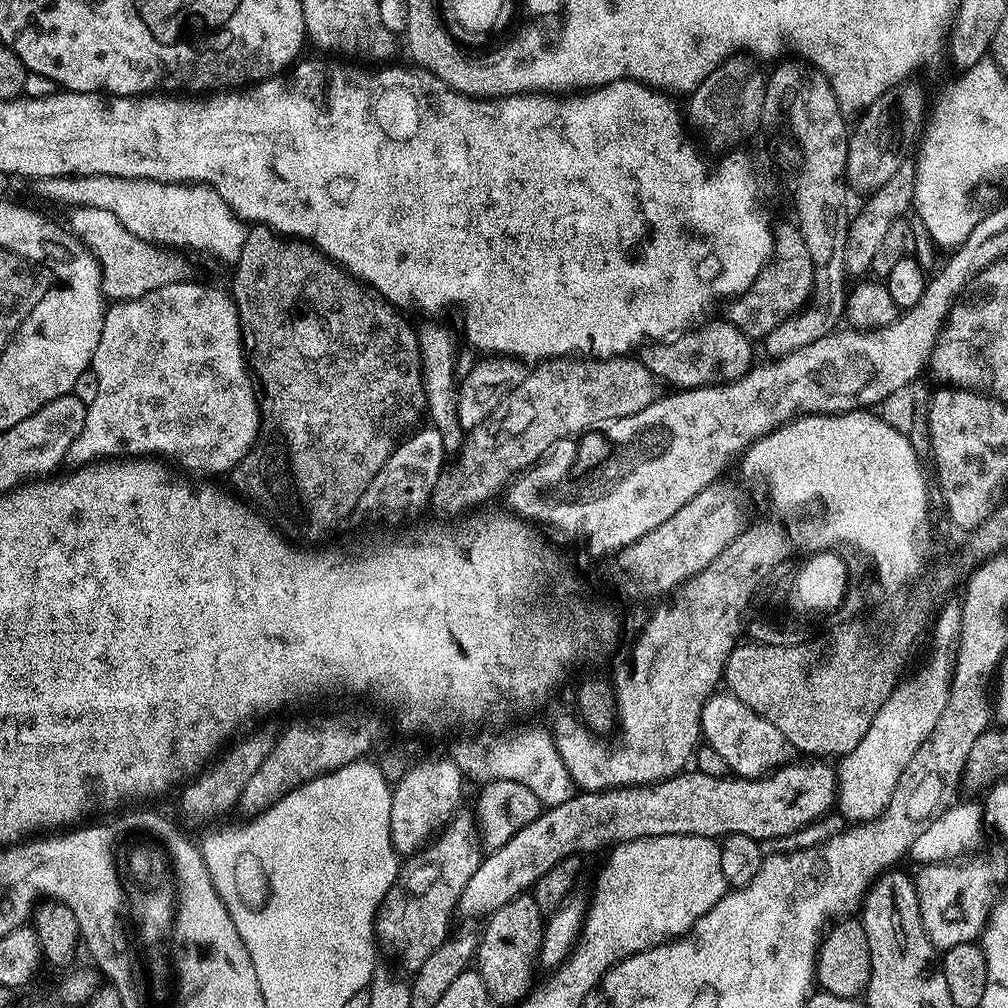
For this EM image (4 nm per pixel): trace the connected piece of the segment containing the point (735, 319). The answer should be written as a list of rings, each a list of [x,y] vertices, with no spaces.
[[[799,231],[784,232],[777,237],[774,246],[774,262],[761,272],[760,277],[753,282],[750,290],[743,296],[735,299],[732,309],[729,310],[727,319],[742,334],[746,334],[753,342],[763,341],[772,330],[791,316],[795,316],[813,299],[814,296],[814,262],[810,262],[810,250],[806,250],[806,242],[801,238]]]

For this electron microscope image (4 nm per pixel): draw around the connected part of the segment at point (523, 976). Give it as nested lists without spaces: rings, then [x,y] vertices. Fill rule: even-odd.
[[[532,894],[515,896],[510,902],[506,902],[506,906],[487,917],[485,924],[488,925],[482,928],[474,964],[482,982],[486,982],[486,990],[497,1005],[519,1005],[529,995],[532,967],[535,969],[538,964],[545,923],[545,913],[540,911],[536,897]]]

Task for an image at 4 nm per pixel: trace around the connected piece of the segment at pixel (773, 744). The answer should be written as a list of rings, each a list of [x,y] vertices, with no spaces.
[[[713,694],[704,703],[704,709],[700,715],[700,730],[706,744],[712,747],[720,755],[719,763],[728,767],[729,773],[746,780],[759,780],[761,776],[767,776],[769,772],[783,768],[789,763],[794,749],[791,744],[782,738],[782,732],[754,710],[731,694]]]

